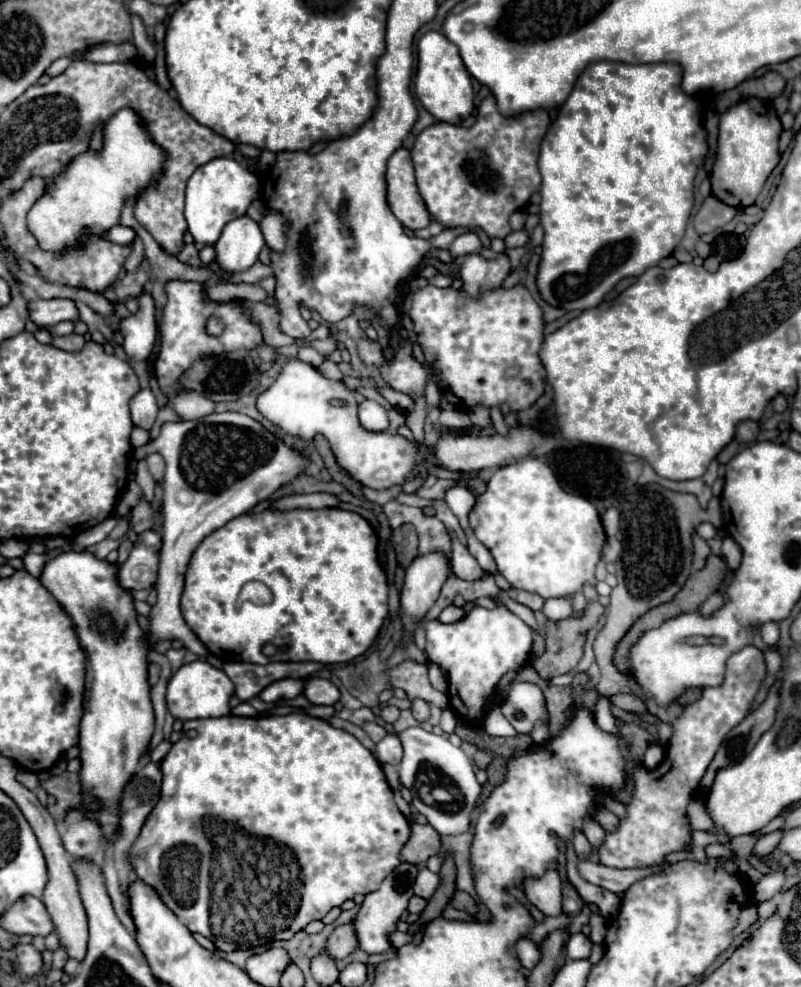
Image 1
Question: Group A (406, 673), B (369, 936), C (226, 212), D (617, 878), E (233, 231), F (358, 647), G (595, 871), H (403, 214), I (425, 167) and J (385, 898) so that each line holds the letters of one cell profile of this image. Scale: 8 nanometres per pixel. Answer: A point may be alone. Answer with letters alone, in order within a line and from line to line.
A
B J
C
D G
E
F
H
I

